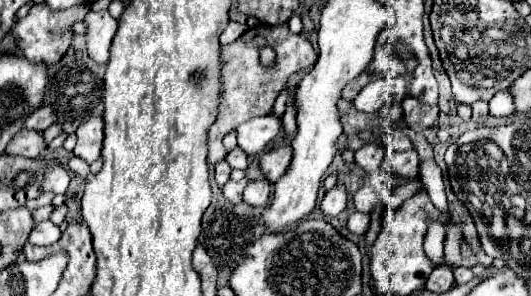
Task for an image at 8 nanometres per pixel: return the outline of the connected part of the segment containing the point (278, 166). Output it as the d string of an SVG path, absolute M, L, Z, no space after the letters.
M287 144L287 146L273 148L271 152L265 152L263 156L259 156L259 164L261 164L261 170L267 176L267 180L277 182L287 172L289 160L293 158L291 154L293 154L293 148Z

